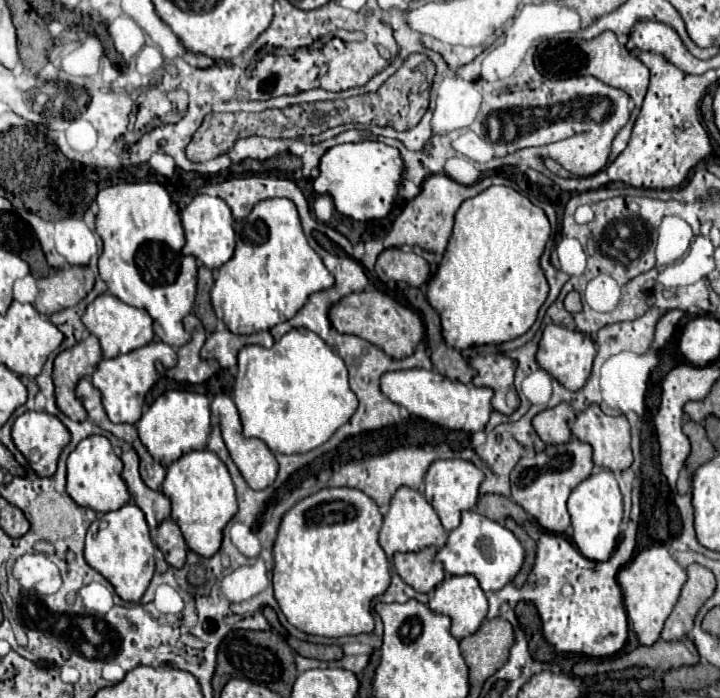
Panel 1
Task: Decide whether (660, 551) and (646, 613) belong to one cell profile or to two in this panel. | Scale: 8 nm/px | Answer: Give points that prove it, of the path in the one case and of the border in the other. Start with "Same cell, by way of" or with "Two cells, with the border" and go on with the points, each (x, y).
Same cell, by way of (645, 574)

